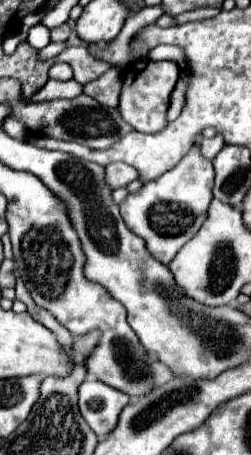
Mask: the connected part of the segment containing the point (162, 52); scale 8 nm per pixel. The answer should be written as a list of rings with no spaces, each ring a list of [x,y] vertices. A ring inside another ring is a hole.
[[[160,44],[160,46],[156,46],[156,48],[150,50],[148,58],[150,58],[150,60],[172,60],[172,62],[176,62],[180,68],[186,68],[184,52],[182,52],[178,46],[166,46],[166,44]]]

